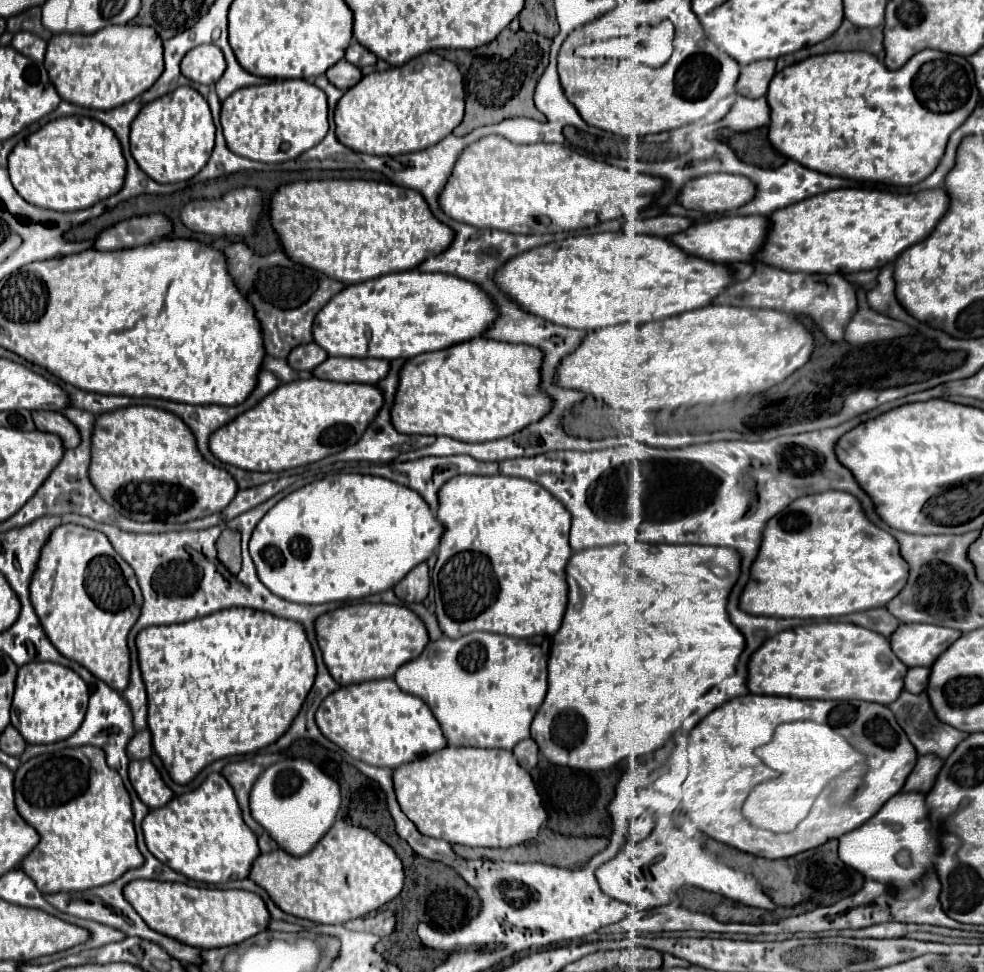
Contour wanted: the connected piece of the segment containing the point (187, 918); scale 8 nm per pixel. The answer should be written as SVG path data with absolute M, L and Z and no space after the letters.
M138 879L124 887L124 897L138 915L158 933L190 947L218 949L238 945L270 925L270 913L260 895L238 889L204 889L186 883Z

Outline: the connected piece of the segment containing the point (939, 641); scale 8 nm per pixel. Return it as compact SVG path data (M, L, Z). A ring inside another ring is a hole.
M910 623L900 625L890 637L892 651L908 667L932 667L932 663L960 637L958 629Z

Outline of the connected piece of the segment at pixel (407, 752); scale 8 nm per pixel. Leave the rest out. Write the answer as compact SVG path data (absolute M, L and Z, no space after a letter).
M394 679L340 687L322 701L316 711L316 723L348 755L376 767L394 769L448 747L444 731L430 707L420 697L404 693Z

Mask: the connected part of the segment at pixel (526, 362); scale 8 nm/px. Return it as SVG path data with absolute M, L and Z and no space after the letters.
M474 339L470 343L458 343L458 347L448 347L446 351L434 351L434 353L426 353L426 355L418 355L414 359L408 359L404 369L400 371L400 387L396 393L396 401L392 407L392 425L406 435L448 435L452 439L458 441L470 441L474 443L476 439L484 439L484 441L494 441L506 435L512 435L514 431L520 431L524 427L528 427L530 423L534 423L534 419L542 419L542 415L546 415L546 409L550 409L552 397L548 393L542 391L540 387L540 369L542 369L542 351L538 351L538 347L526 347L526 345L514 345L514 343L502 343L502 341L494 341L494 339Z

